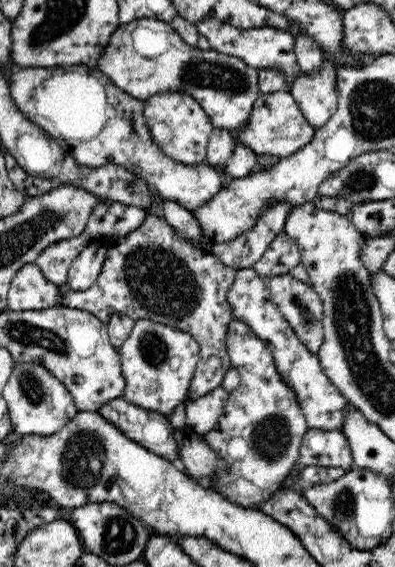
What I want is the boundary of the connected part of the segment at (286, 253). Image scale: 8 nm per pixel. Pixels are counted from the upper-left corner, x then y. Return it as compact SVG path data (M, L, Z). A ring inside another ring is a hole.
M284 230L273 238L265 251L261 259L252 267L264 278L289 273L302 260L299 247Z

